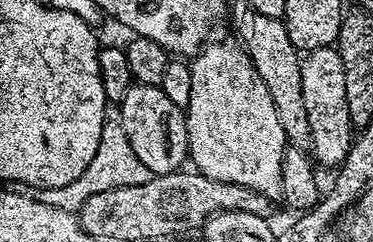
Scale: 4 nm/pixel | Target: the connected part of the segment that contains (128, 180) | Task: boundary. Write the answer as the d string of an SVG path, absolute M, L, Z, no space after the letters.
M110 118L107 119L104 128L101 129L100 143L96 155L92 158L92 162L88 164L88 168L76 180L72 180L71 184L66 184L61 188L42 189L39 186L25 186L22 193L29 199L36 200L37 203L48 204L49 207L74 214L81 209L88 198L95 196L95 194L116 187L140 185L151 177L150 170L142 165L140 158L136 156L136 152L132 151L121 121Z

